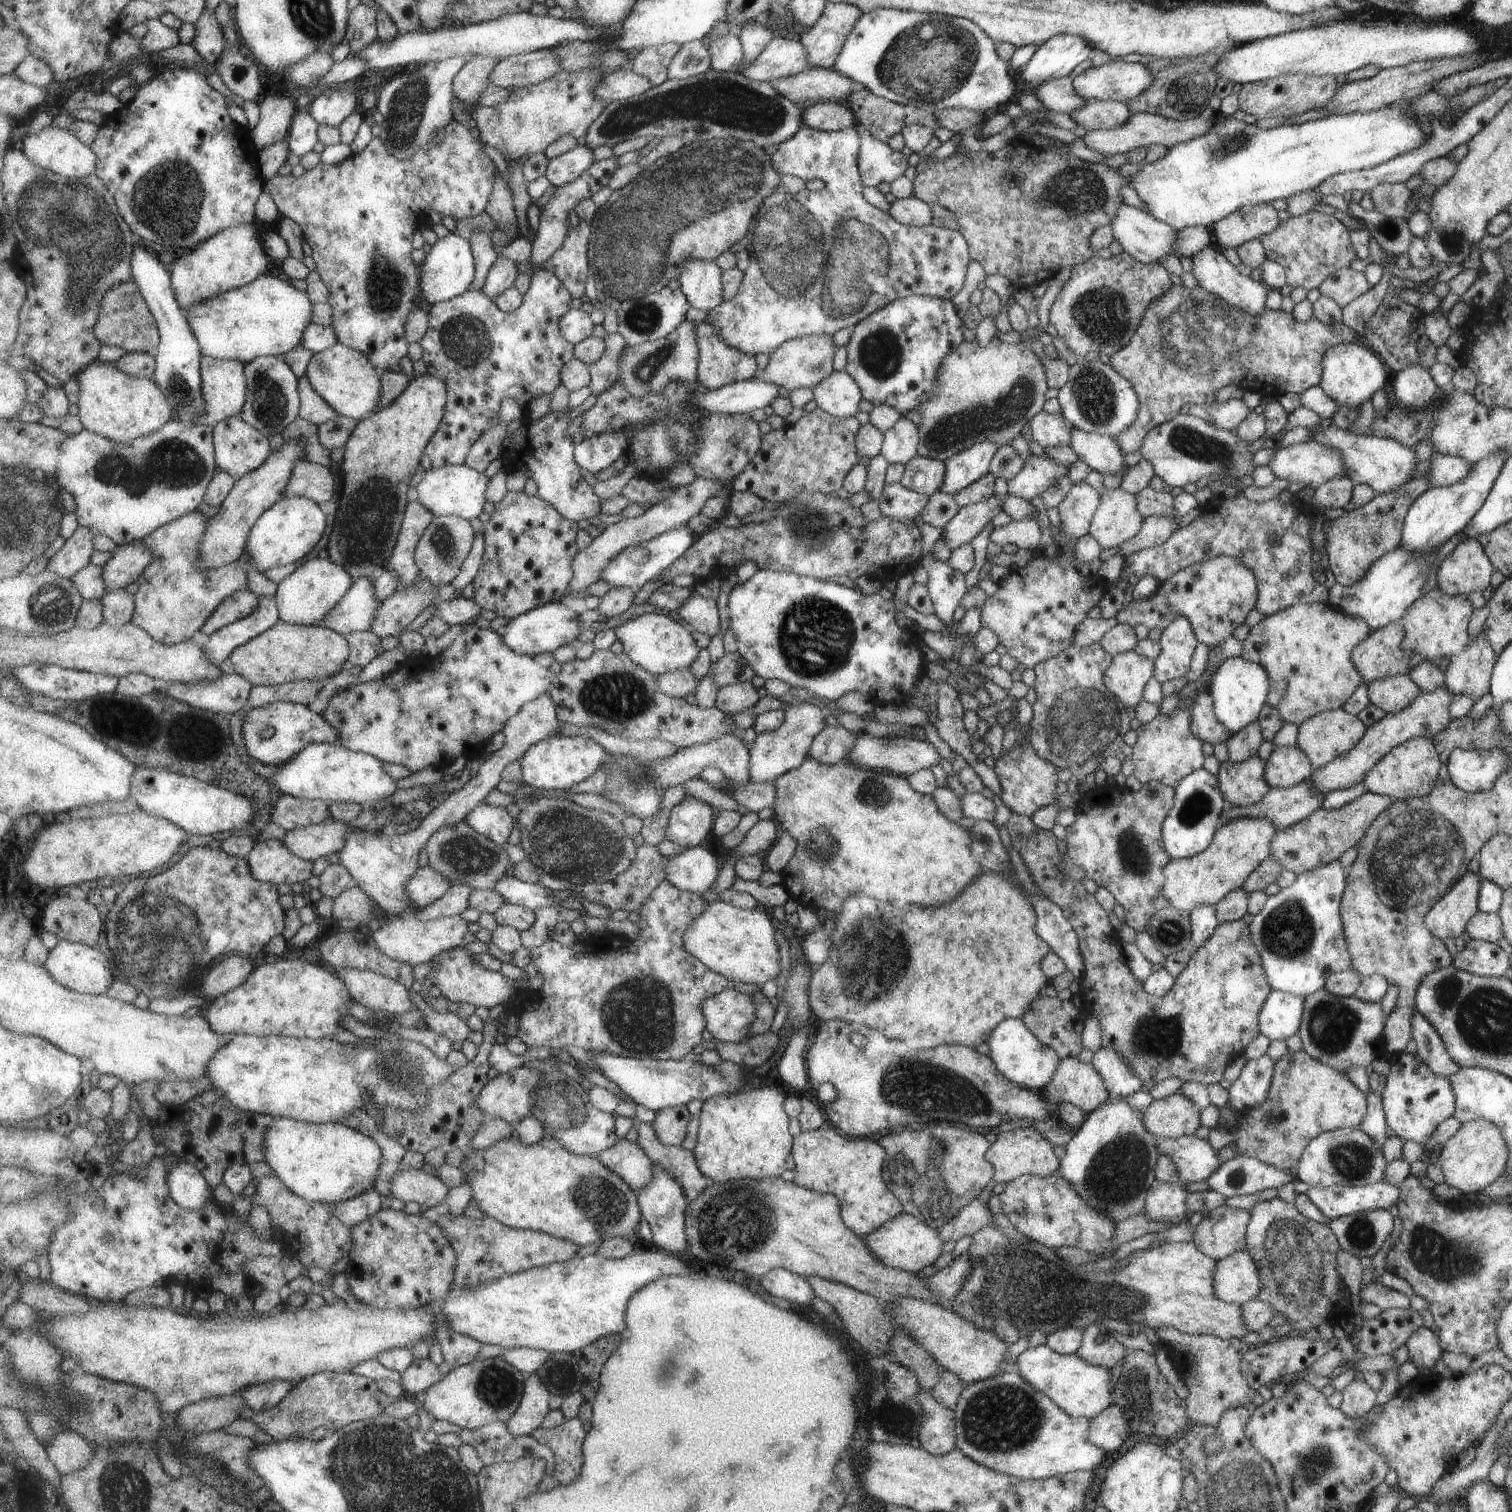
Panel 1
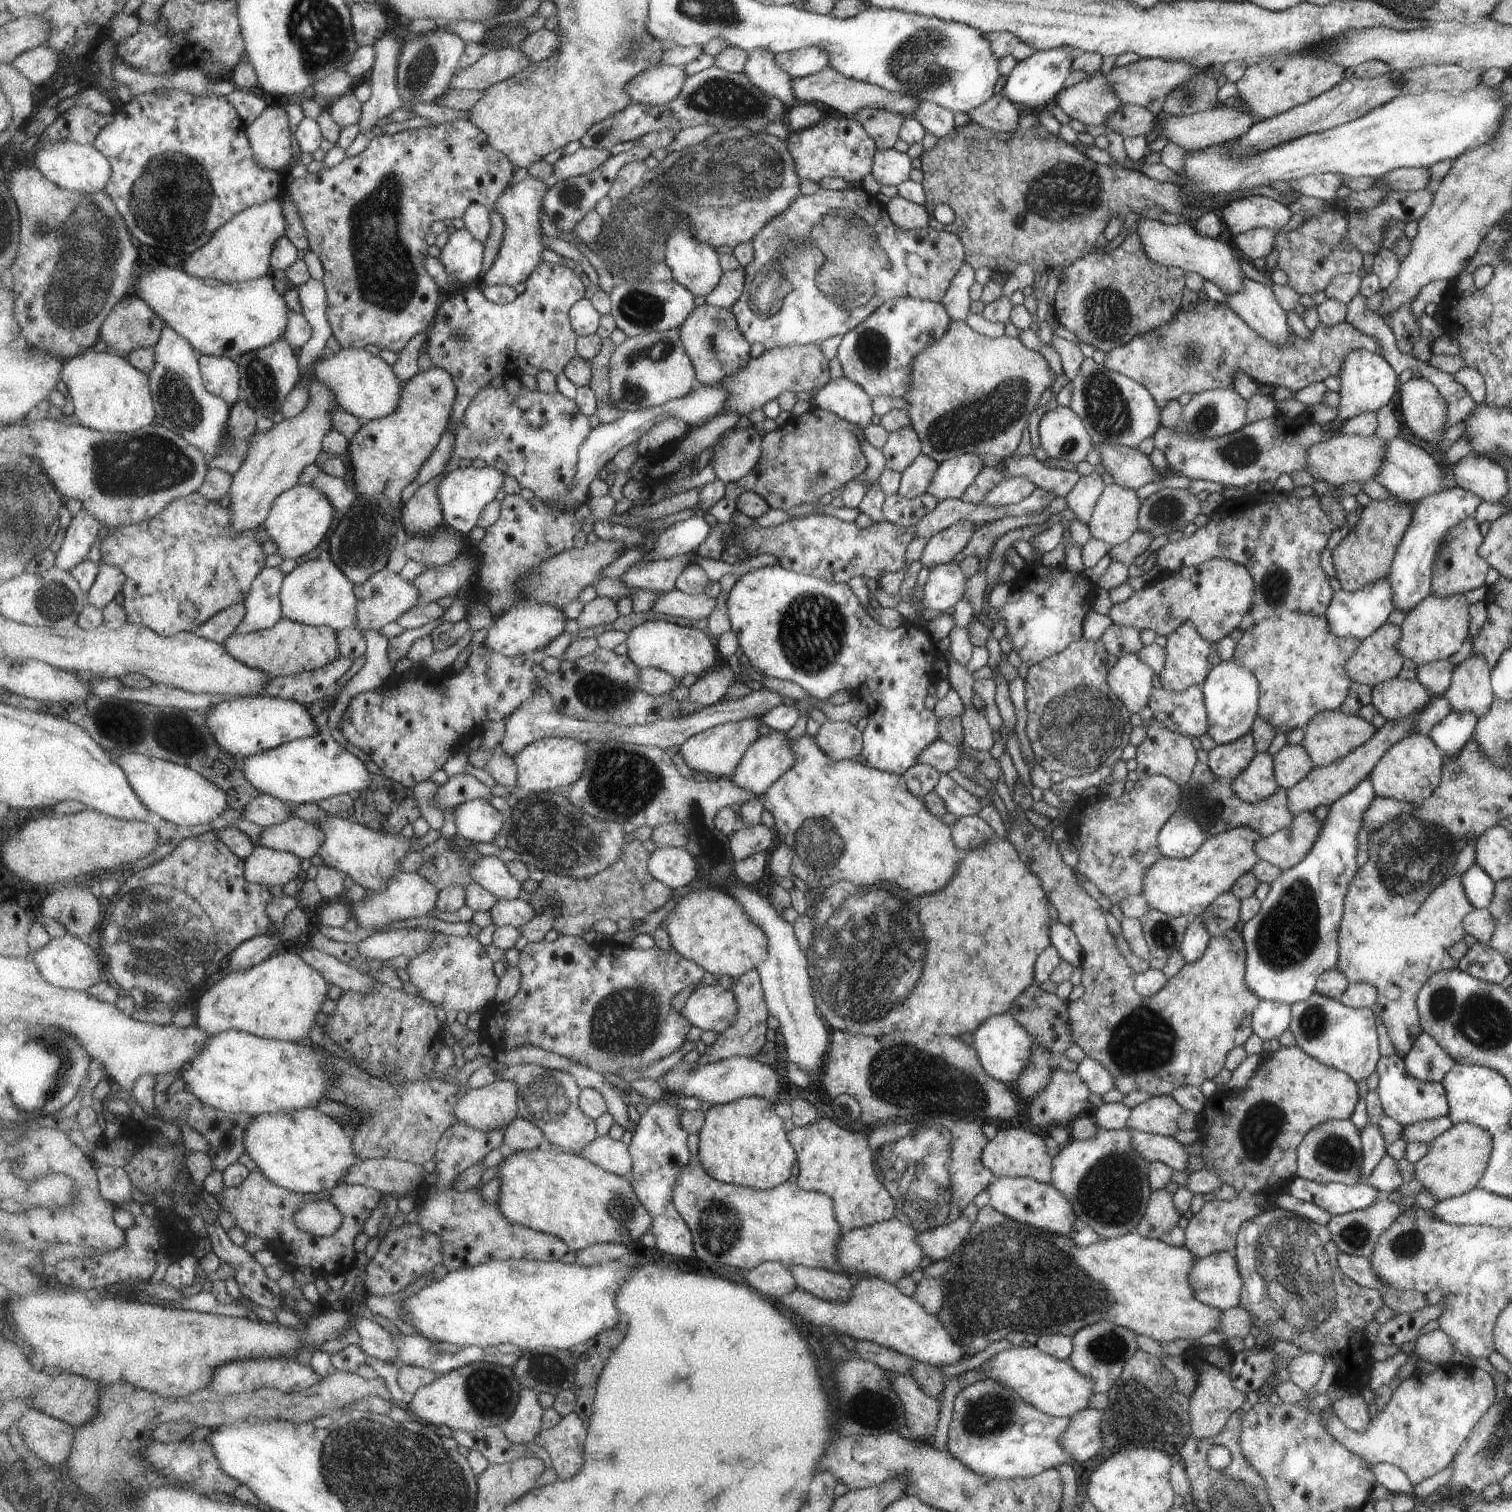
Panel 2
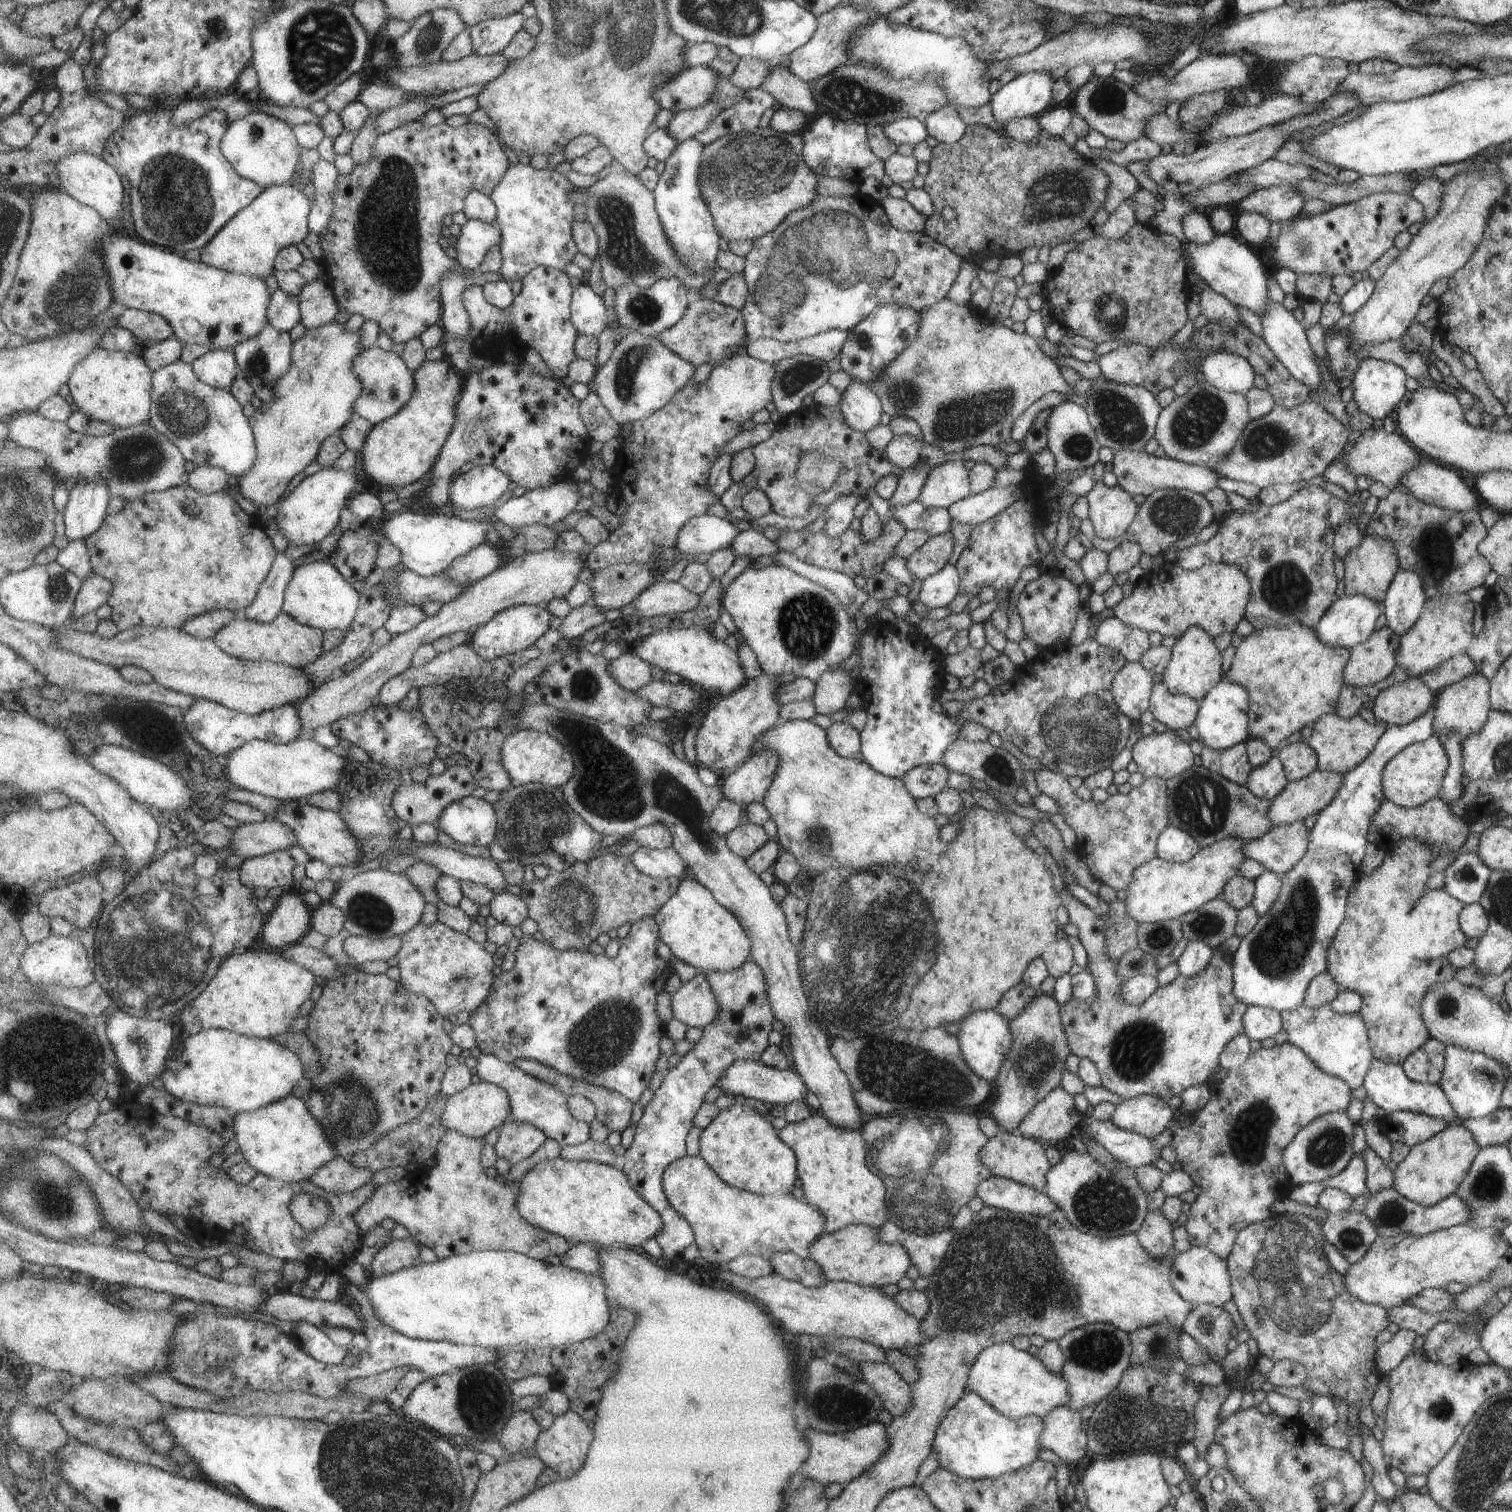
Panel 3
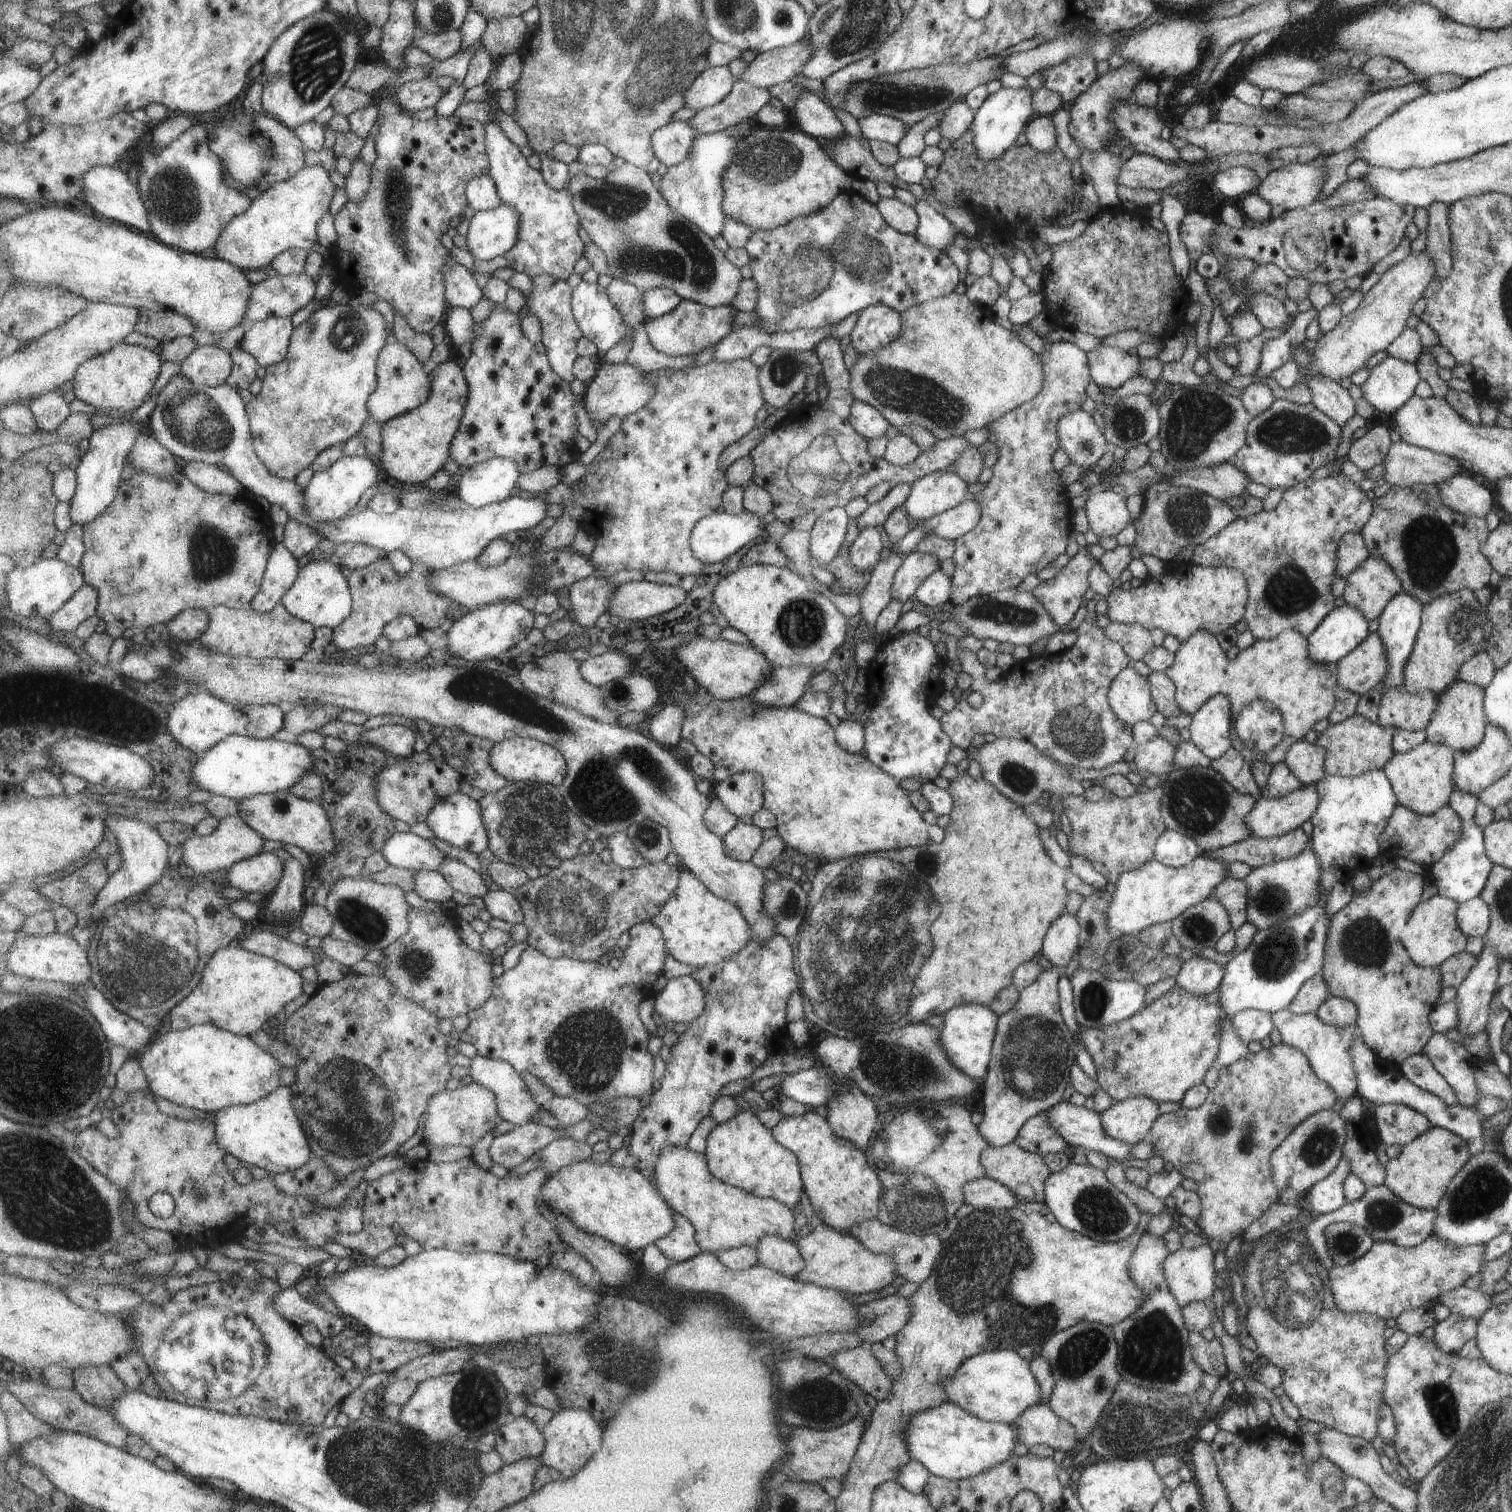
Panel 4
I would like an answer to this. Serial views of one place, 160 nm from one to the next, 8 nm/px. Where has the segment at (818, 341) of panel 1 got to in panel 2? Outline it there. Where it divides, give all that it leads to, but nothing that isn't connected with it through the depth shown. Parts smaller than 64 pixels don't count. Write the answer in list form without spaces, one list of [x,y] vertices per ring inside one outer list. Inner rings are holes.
[[[816,343],[804,345],[787,345],[764,349],[757,357],[752,358],[747,366],[730,377],[725,377],[714,387],[725,387],[730,396],[726,402],[726,408],[720,413],[737,411],[747,416],[753,410],[759,409],[765,402],[773,400],[785,391],[809,393],[813,388],[820,389],[830,381],[829,369],[827,369],[828,358]]]

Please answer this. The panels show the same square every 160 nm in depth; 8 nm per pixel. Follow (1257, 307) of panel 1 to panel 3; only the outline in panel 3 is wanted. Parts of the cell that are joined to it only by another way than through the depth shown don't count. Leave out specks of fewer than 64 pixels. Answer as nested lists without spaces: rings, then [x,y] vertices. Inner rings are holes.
[[[1271,301],[1269,312],[1261,314],[1258,322],[1261,326],[1266,346],[1274,352],[1274,355],[1277,356],[1293,378],[1297,379],[1299,383],[1305,383],[1309,390],[1317,388],[1319,382],[1321,382],[1321,368],[1319,368],[1316,356],[1310,348],[1303,326],[1293,318],[1292,312],[1285,310],[1280,303]]]

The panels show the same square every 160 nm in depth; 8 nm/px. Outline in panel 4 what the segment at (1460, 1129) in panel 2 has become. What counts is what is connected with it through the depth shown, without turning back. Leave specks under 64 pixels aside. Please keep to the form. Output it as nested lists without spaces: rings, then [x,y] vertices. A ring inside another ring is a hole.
[[[1432,1127],[1414,1141],[1405,1144],[1397,1158],[1386,1163],[1386,1182],[1383,1186],[1397,1200],[1419,1210],[1435,1209],[1446,1194],[1447,1186],[1455,1174],[1469,1161],[1470,1152],[1465,1140],[1450,1131]]]

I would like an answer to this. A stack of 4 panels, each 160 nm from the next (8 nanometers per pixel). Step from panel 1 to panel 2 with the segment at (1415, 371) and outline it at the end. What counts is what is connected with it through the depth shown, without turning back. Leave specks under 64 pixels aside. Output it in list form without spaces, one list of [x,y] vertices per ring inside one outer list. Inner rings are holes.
[[[1423,377],[1409,378],[1405,383],[1399,384],[1399,408],[1401,408],[1401,414],[1403,415],[1403,422],[1408,428],[1409,432],[1425,442],[1438,442],[1446,429],[1443,428],[1445,422],[1446,404],[1439,392],[1433,384]]]

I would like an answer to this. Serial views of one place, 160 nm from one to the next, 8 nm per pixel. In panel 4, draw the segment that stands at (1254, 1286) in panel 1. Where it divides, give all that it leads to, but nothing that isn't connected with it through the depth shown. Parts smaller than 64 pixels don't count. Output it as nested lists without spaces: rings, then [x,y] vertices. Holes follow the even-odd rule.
[[[1209,1243],[1193,1249],[1179,1248],[1166,1258],[1162,1265],[1170,1294],[1182,1308],[1195,1301],[1204,1301],[1215,1290],[1213,1252]]]

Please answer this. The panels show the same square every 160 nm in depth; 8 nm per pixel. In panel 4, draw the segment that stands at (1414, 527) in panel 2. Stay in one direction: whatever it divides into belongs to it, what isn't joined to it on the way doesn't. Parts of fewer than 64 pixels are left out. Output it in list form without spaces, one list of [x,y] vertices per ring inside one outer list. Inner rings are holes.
[[[1401,590],[1399,594],[1395,594],[1391,598],[1390,603],[1378,617],[1379,626],[1376,634],[1381,636],[1382,643],[1385,644],[1386,662],[1389,664],[1389,669],[1380,682],[1380,686],[1383,686],[1384,691],[1389,690],[1389,688],[1403,686],[1403,681],[1405,680],[1404,670],[1410,654],[1413,652],[1418,630],[1421,628],[1422,606],[1422,603],[1417,598],[1414,598],[1413,595],[1405,594]]]

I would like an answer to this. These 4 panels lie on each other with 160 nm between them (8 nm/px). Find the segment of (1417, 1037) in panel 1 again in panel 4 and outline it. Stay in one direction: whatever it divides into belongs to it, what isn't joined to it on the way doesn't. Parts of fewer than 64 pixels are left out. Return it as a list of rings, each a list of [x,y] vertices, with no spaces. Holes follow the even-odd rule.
[[[1422,1053],[1410,1055],[1403,1060],[1398,1068],[1411,1084],[1421,1088],[1421,1090],[1429,1091],[1437,1098],[1441,1098],[1443,1102],[1447,1103],[1447,1106],[1459,1104],[1451,1086],[1447,1085],[1443,1076],[1437,1073],[1437,1070],[1431,1066],[1431,1062]]]

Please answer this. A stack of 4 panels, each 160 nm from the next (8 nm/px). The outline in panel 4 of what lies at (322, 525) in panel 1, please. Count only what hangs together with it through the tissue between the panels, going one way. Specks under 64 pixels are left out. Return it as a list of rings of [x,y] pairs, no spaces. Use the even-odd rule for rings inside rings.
[[[344,455],[331,469],[314,473],[305,489],[307,494],[307,514],[315,520],[338,520],[353,508],[357,508],[363,492],[384,479],[384,473],[378,461],[370,455]]]

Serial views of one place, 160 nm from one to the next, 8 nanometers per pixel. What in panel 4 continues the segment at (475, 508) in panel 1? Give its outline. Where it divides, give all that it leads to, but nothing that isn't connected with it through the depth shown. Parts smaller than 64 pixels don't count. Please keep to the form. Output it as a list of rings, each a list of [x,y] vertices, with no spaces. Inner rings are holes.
[[[507,457],[485,460],[463,470],[458,496],[468,507],[481,508],[511,497],[522,476],[519,464]]]

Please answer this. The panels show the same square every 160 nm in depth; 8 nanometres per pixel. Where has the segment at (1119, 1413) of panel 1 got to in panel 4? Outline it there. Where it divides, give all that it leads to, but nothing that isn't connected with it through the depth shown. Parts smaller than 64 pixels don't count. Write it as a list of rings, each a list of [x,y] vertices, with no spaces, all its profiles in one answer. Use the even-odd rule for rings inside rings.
[[[1046,1403],[1031,1406],[1011,1424],[1018,1428],[1017,1442],[1027,1448],[1043,1444],[1067,1454],[1078,1446],[1074,1427],[1058,1418]]]

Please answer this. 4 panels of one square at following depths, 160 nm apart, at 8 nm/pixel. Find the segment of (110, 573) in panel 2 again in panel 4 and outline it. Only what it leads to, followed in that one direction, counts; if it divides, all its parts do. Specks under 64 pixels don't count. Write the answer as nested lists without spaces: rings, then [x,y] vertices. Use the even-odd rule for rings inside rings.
[[[85,584],[74,598],[47,618],[51,631],[75,634],[87,618],[94,616],[99,609],[99,592],[96,587]]]

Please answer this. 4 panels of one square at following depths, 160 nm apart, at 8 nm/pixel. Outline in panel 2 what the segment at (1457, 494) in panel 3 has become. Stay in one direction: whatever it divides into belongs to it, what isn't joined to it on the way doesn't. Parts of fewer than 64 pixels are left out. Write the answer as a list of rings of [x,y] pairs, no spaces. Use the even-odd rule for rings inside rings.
[[[1399,434],[1387,441],[1385,460],[1383,460],[1381,468],[1374,474],[1373,480],[1394,499],[1406,504],[1414,504],[1423,497],[1447,488],[1446,480],[1442,478],[1442,472],[1439,472],[1435,460],[1422,448],[1402,440]]]

